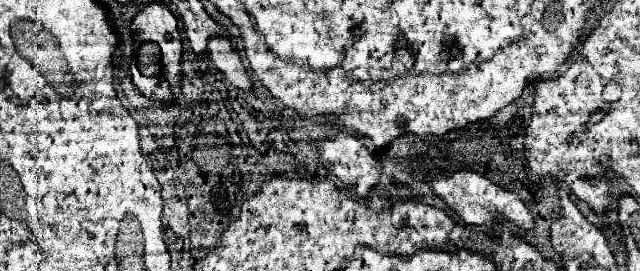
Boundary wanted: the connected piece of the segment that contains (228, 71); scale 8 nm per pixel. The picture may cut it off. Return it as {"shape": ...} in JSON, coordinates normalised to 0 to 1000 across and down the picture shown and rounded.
{"shape":[[[331,140],[328,148],[328,229],[353,280],[356,303],[363,303],[369,325],[381,339],[397,339],[397,303],[388,280],[388,258],[372,207],[369,185],[363,185],[356,140]]]}

